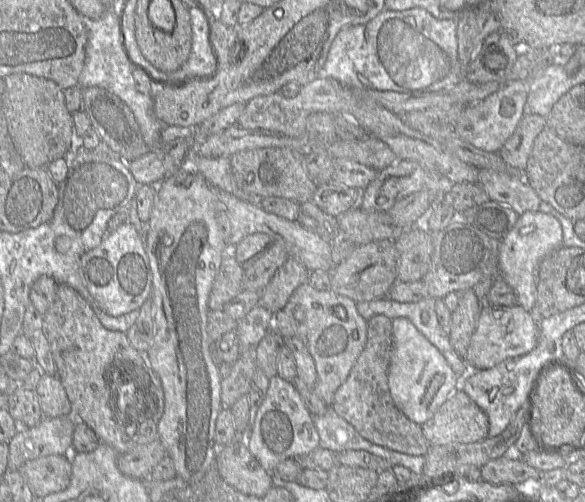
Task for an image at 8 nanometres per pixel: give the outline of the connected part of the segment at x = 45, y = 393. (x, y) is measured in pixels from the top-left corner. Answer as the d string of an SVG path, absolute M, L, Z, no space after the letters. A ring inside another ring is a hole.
M43 374L37 386L37 393L45 417L72 416L72 404L62 382L57 376Z

